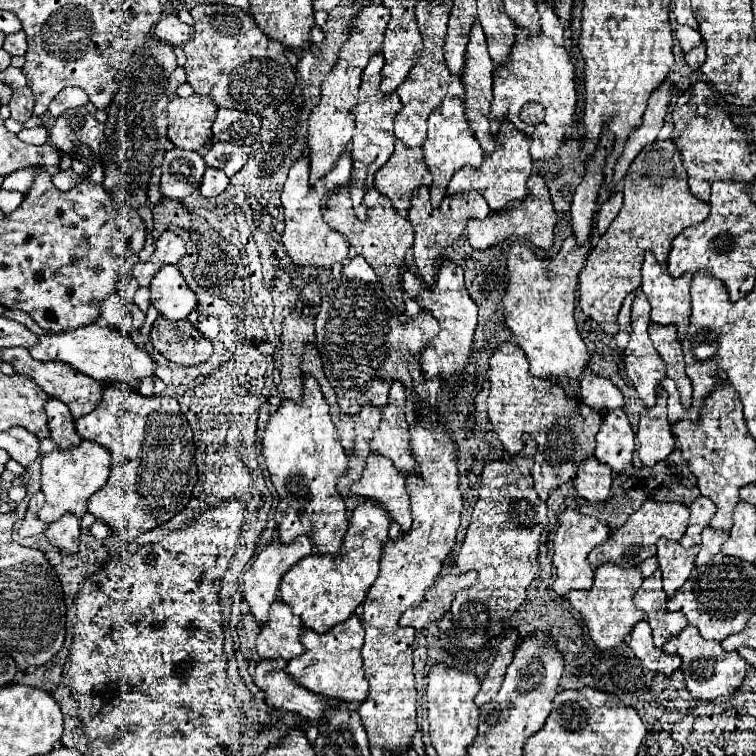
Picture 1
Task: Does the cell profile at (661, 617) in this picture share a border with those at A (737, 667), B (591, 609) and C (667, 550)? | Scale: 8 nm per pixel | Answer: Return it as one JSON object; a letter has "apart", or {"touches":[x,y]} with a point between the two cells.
{"A":{"touches":[675,636]},"B":{"touches":[635,604]},"C":{"touches":[662,583]}}

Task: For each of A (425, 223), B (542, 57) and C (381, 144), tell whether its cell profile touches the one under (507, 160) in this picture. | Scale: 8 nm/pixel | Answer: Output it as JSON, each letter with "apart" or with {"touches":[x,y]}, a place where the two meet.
{"A":{"touches":[477,193]},"B":{"touches":[522,132]},"C":"apart"}

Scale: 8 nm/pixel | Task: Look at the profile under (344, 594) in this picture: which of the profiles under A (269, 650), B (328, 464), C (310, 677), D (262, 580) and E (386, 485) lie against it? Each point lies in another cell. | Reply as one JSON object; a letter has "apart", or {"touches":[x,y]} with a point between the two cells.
{"A":{"touches":[292,611]},"B":{"touches":[340,547]},"C":{"touches":[331,628]},"D":{"touches":[287,570]},"E":{"touches":[381,507]}}

